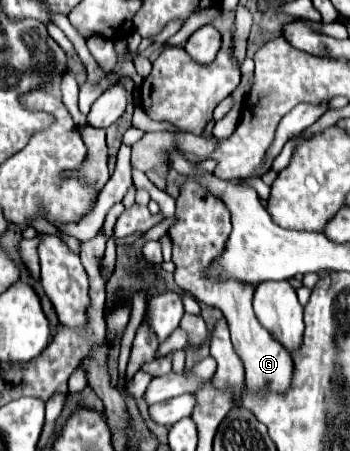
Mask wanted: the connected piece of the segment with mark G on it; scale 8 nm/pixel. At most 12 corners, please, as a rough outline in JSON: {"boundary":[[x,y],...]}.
{"boundary":[[187,179],[177,197],[175,283],[223,311],[251,393],[287,393],[293,361],[257,321],[253,285],[211,283],[231,217]]}

